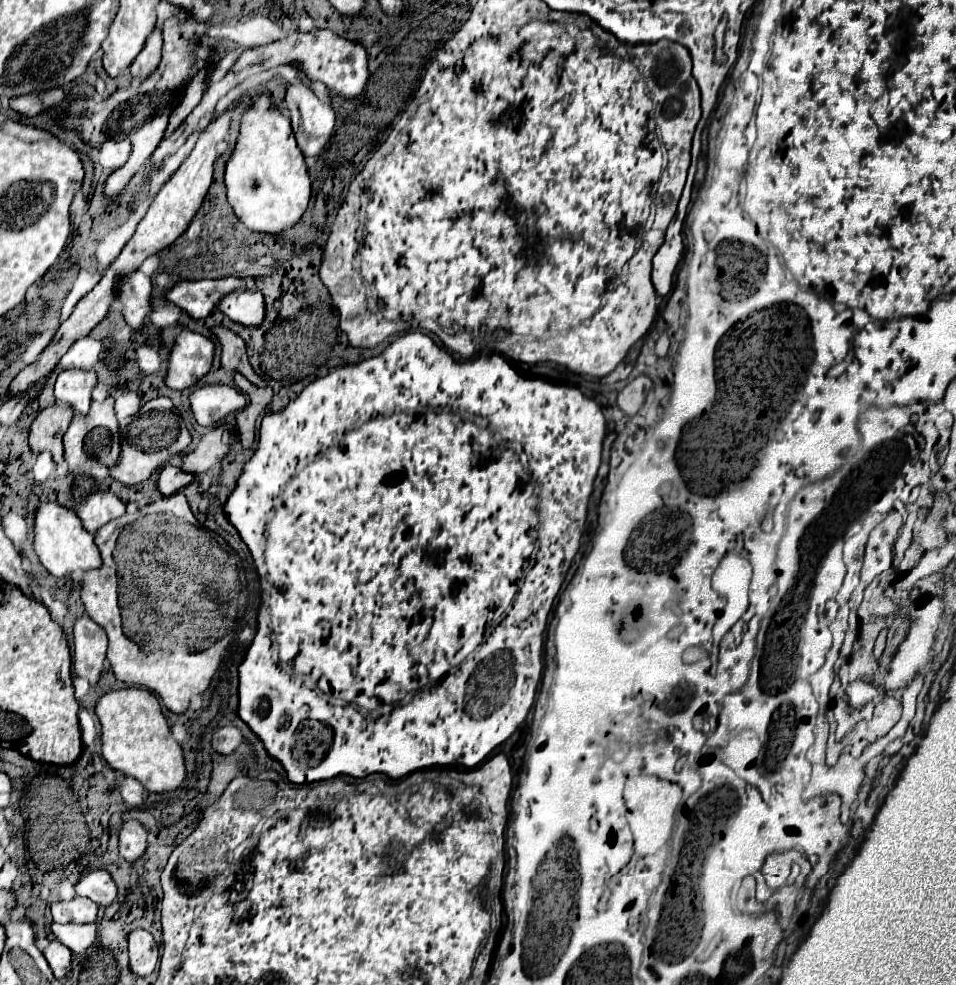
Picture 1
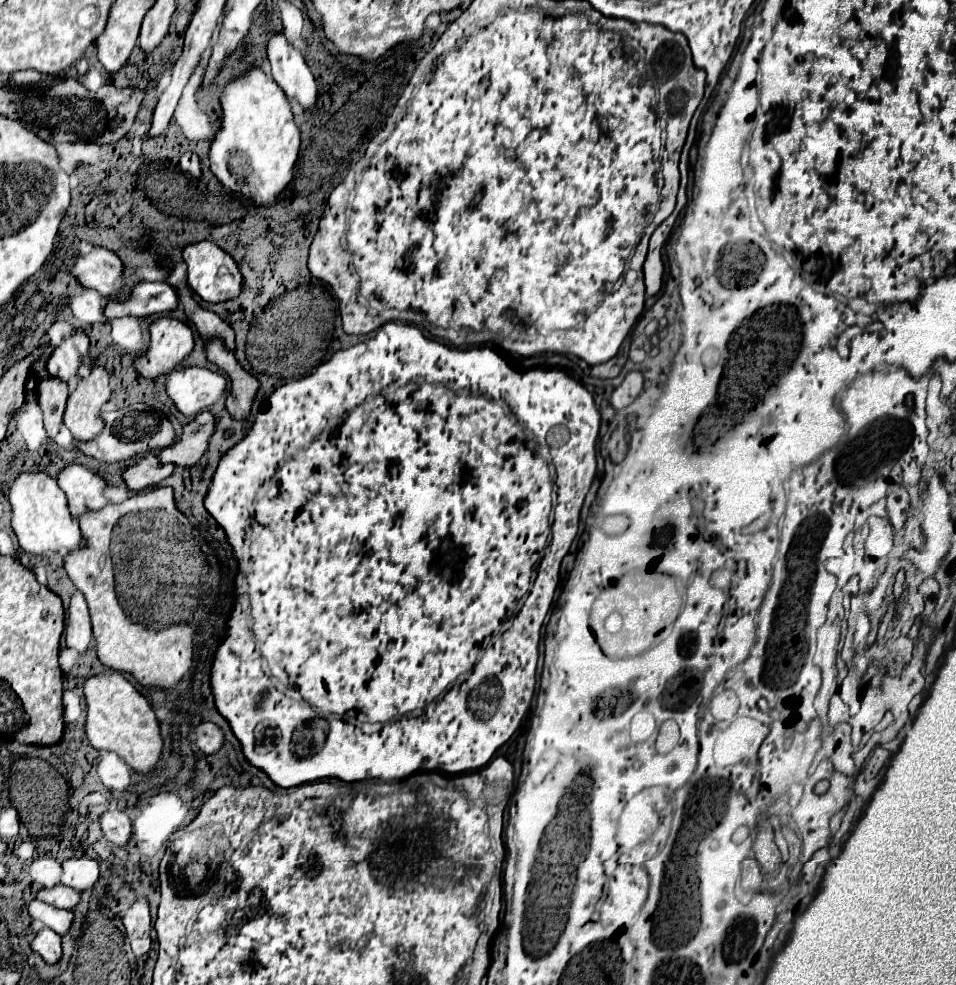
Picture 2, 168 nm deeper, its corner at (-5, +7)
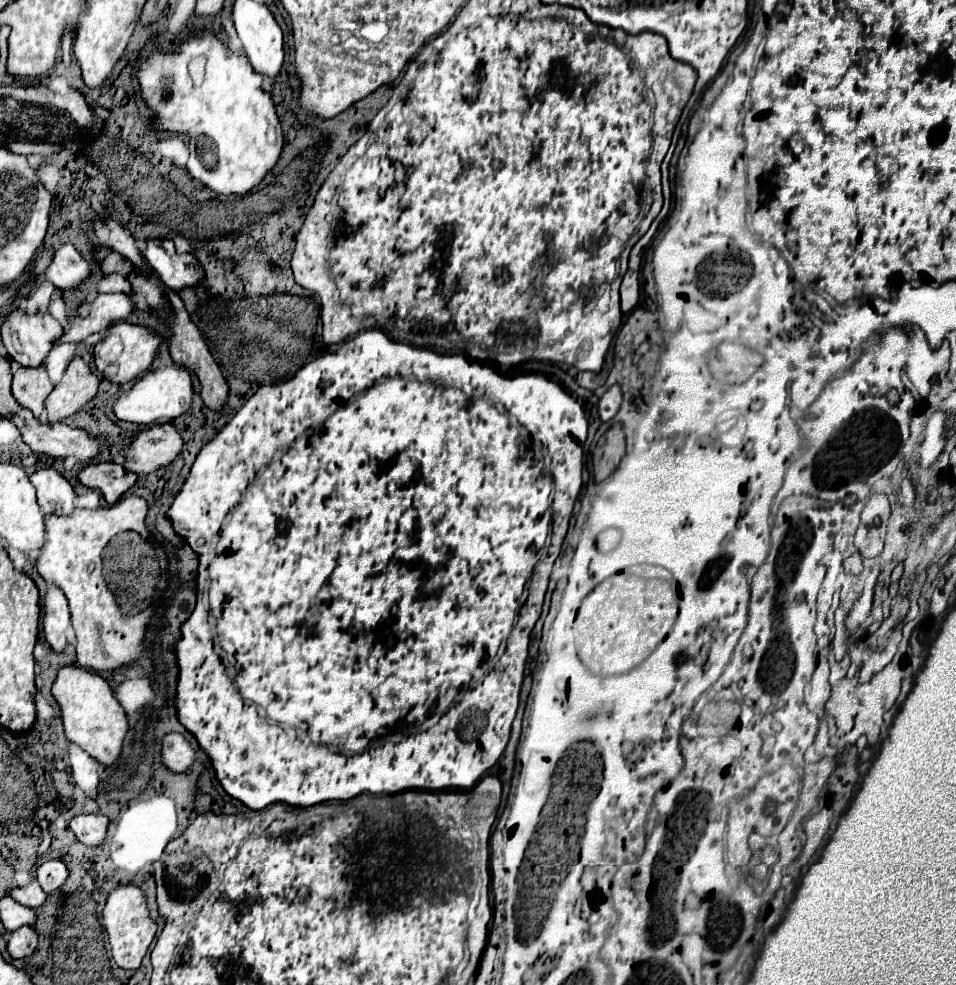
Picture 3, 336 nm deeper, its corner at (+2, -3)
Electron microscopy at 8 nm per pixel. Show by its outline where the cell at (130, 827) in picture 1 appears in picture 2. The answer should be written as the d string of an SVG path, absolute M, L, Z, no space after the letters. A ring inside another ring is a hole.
M106 811L100 817L102 831L106 839L110 839L114 845L128 845L132 839L132 821L124 811Z

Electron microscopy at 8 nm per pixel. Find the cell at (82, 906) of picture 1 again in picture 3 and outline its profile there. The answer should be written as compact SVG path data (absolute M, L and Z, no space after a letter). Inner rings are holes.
M31 881L29 885L25 887L13 887L11 893L9 893L17 903L25 905L25 907L31 907L31 909L37 909L45 903L47 895L43 893L43 889L37 885L37 881Z

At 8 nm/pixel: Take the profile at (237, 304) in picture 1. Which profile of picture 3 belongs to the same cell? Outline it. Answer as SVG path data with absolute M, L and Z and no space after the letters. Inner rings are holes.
M147 239L141 255L161 283L173 291L193 287L203 279L201 263L191 253L179 255L169 239Z

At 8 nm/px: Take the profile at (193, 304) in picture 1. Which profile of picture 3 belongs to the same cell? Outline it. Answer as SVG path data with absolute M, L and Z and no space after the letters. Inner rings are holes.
M107 293L97 295L93 301L83 301L71 315L69 327L63 329L63 335L55 341L59 343L79 343L91 333L109 329L111 323L117 323L135 309L135 301L127 293Z

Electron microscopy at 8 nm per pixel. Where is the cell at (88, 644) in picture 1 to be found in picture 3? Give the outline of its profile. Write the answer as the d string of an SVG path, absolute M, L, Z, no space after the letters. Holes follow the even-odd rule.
M51 585L45 591L45 599L41 605L41 627L43 627L43 635L45 641L55 649L61 651L67 645L67 627L71 625L69 621L69 607L65 601L65 595L59 587Z

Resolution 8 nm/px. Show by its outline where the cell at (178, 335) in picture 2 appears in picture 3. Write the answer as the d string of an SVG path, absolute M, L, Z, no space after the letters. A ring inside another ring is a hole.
M117 323L111 325L105 333L105 337L93 347L93 357L95 357L95 367L97 371L109 379L111 383L129 383L137 375L145 373L153 359L157 357L157 349L161 345L161 337L155 331L149 331L147 327L139 325L129 325L129 323Z

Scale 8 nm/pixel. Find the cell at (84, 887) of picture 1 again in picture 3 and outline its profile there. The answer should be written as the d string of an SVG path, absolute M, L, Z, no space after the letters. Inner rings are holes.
M55 859L55 861L45 861L37 865L37 881L45 893L59 891L65 879L67 879L67 867L63 861Z

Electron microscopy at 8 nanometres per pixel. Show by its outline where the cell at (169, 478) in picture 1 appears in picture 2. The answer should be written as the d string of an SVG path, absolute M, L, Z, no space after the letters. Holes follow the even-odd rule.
M148 453L136 465L126 469L124 481L132 491L144 491L156 487L162 479L170 477L174 471L176 471L174 463L162 463L156 455Z

